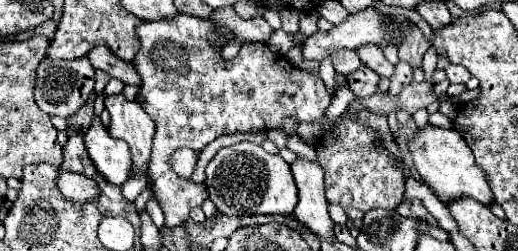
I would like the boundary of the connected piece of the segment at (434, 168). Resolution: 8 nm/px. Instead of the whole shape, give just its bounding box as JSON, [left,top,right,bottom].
[407,124,493,204]

